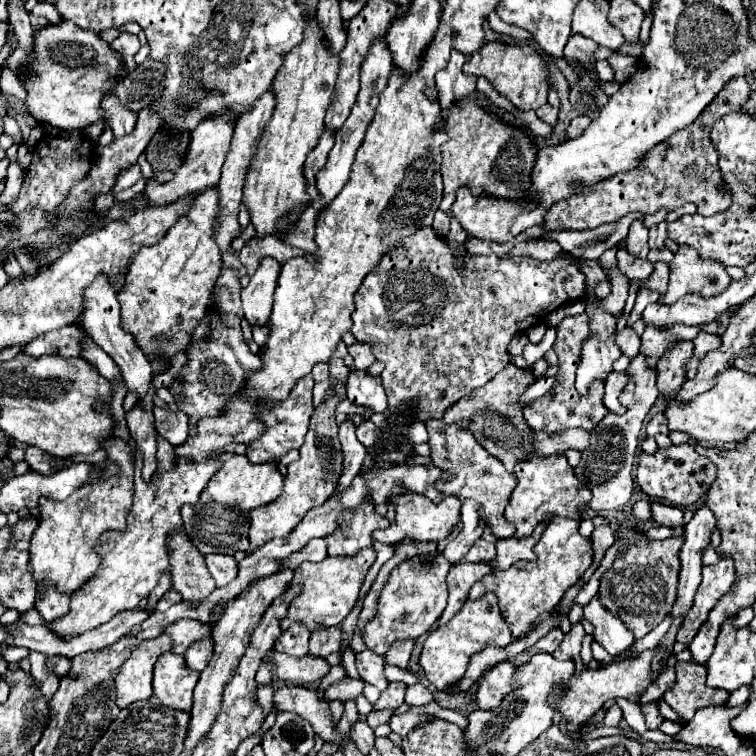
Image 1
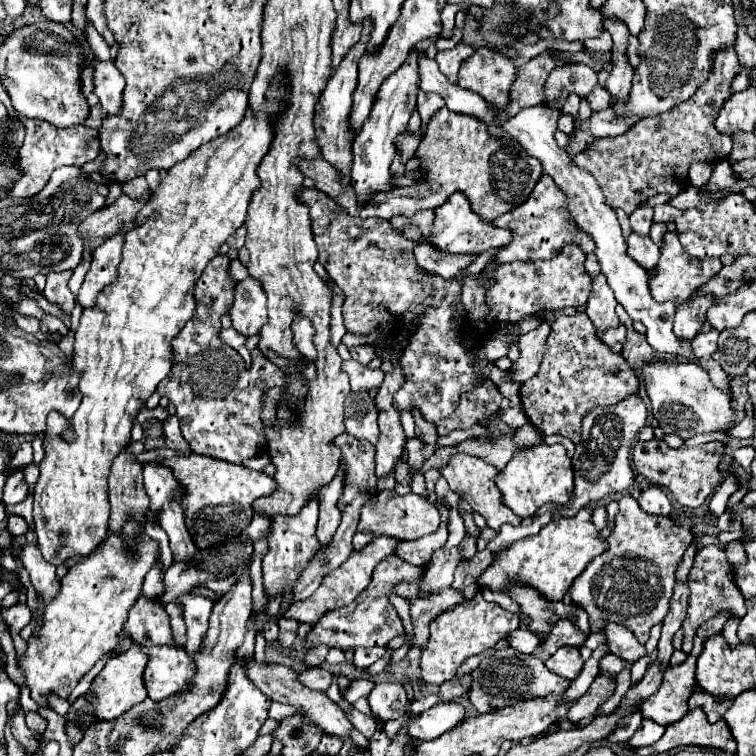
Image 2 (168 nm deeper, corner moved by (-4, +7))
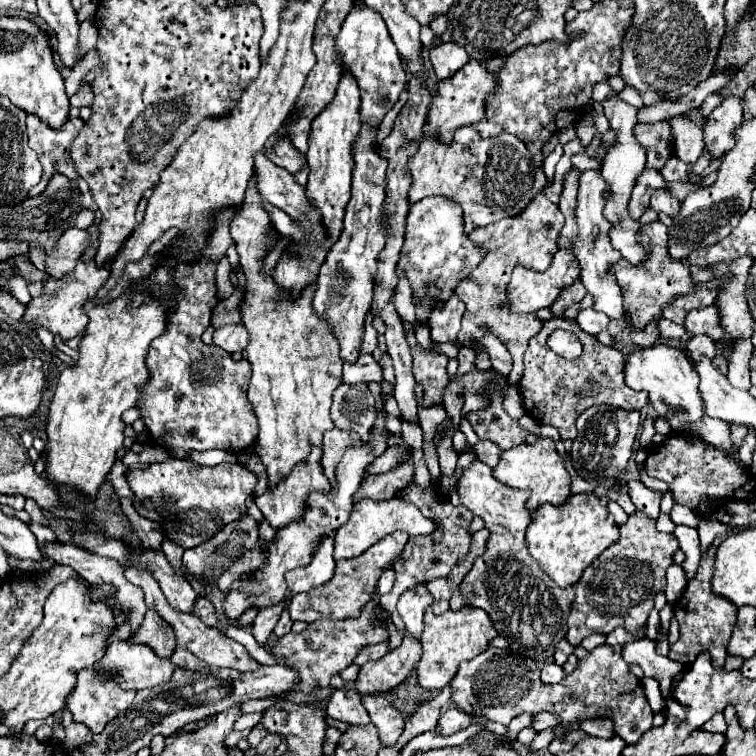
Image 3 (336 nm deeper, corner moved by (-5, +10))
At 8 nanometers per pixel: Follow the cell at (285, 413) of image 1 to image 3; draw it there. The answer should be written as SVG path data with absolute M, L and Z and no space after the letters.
M199 258L177 270L177 282L181 282L185 298L177 302L177 310L173 310L173 318L169 318L167 334L155 338L149 348L153 378L149 386L145 386L141 402L137 402L151 436L171 450L175 458L185 458L189 450L211 448L243 452L257 440L257 416L247 400L251 364L245 358L235 362L225 350L201 342L201 334L211 324L211 312L219 302L215 268L217 264L213 260Z

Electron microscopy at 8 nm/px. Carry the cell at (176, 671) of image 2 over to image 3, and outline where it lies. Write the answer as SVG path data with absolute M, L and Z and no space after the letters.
M113 636L113 646L109 646L109 654L97 662L97 668L119 674L125 690L143 690L169 682L175 664L171 664L169 658L159 656L147 644L131 646L127 640Z

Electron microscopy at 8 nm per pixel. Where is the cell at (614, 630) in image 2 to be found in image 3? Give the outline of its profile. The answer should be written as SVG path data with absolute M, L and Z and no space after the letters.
M641 638L641 644L625 642L623 644L623 658L627 664L639 664L645 670L645 676L657 678L661 682L661 696L667 698L671 690L671 680L675 674L683 670L681 662L675 662L667 656L657 654L655 642L649 638Z

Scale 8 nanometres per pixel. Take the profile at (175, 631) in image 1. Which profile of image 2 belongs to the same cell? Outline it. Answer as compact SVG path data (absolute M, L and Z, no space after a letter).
M140 595L140 601L128 613L124 631L132 637L134 643L142 647L152 645L172 645L172 631L168 623L168 613L162 605Z

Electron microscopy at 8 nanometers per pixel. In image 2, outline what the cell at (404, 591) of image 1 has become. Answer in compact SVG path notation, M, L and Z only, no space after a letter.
M396 555L386 557L384 561L380 561L376 565L376 569L372 571L372 581L370 585L364 589L364 593L360 593L360 597L356 597L356 601L352 601L352 605L336 609L332 613L326 613L314 627L312 631L306 635L304 639L304 647L306 649L314 649L318 645L326 645L326 647L336 647L342 651L348 649L356 649L356 647L386 647L390 643L390 639L398 637L404 633L404 625L396 615L396 609L390 605L388 597L392 593L392 585L398 581L424 581L424 567L414 567L406 561L402 561Z

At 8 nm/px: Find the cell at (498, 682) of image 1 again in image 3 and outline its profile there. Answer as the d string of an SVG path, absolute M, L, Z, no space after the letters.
M489 646L485 652L481 652L477 658L469 662L461 662L457 676L453 678L453 702L457 704L459 710L471 714L471 716L485 716L487 720L499 722L499 724L509 724L513 716L529 712L529 714L539 714L539 712L555 712L561 716L561 724L569 724L579 718L611 718L615 722L615 732L627 742L633 744L637 742L649 728L653 720L653 712L649 708L649 702L643 692L643 684L639 678L635 678L629 670L629 664L621 656L621 646L597 646L589 656L581 658L577 668L567 674L559 684L543 684L539 678L541 670L537 662L531 658L523 658L519 654L513 654L509 648L493 648Z

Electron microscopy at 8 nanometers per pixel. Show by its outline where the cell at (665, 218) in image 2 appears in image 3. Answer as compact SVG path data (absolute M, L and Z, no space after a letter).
M661 188L657 194L653 194L653 198L651 198L651 208L653 208L657 214L663 212L663 214L675 218L675 216L679 214L681 202L679 202L677 198L673 198L673 196L667 192L667 188Z

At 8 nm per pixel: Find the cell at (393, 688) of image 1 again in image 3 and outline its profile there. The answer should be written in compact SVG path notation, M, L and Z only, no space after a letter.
M367 694L363 696L363 706L371 716L371 722L379 728L379 738L383 746L391 746L403 734L405 718L393 706L385 694Z

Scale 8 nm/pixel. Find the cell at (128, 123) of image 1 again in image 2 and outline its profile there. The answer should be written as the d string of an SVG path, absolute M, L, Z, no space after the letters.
M88 53L88 61L94 69L94 93L98 95L104 113L118 113L122 107L124 77L120 77L112 61L100 61L92 53Z

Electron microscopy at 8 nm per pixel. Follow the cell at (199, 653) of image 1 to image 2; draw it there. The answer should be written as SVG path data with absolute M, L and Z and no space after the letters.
M184 593L176 597L176 601L182 607L182 617L188 627L188 641L186 641L186 653L194 655L200 649L200 643L208 631L208 619L212 613L212 601L208 597Z

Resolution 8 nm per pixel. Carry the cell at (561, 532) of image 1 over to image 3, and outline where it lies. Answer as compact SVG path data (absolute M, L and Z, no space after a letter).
M595 494L569 496L563 506L543 504L533 512L533 520L527 528L529 554L539 562L541 570L561 588L571 586L583 574L583 570L615 540L619 538L619 526L605 506L599 504Z

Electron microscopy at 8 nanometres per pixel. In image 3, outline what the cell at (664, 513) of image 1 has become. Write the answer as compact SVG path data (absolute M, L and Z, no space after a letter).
M631 480L629 482L629 496L631 496L633 504L637 506L637 510L647 514L649 518L659 516L659 502L661 502L661 496L663 496L661 492L647 488L641 480Z

